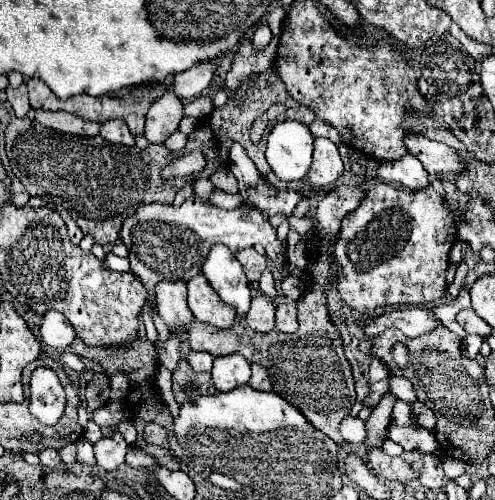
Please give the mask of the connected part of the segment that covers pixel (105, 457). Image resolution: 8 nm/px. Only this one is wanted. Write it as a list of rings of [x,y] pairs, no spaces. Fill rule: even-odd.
[[[113,433],[109,437],[103,437],[93,447],[95,447],[97,465],[103,467],[105,471],[113,471],[113,469],[117,469],[125,461],[127,443],[125,443],[121,433]]]

